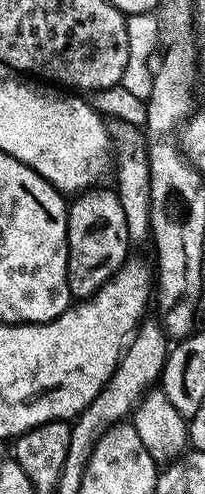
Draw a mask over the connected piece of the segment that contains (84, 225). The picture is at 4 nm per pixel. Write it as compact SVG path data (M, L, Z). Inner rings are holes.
M94 187L82 192L79 196L76 196L72 200L72 203L68 206L67 212L67 284L69 285L71 296L74 300L82 301L84 299L91 298L96 294L112 278L116 271L119 270L127 261L128 251L131 250L131 244L129 242L127 231L127 220L125 220L125 212L121 207L120 199L117 196L116 190L112 188L105 189L106 187Z

